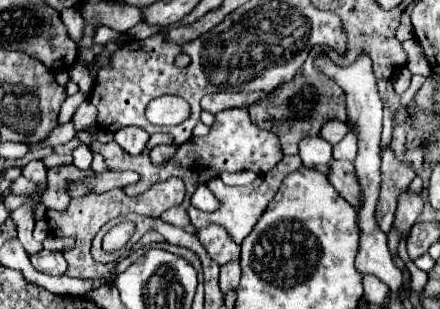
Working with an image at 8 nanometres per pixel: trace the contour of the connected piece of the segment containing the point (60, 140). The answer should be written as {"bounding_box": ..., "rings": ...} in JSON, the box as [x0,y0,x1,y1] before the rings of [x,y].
{"bounding_box":[28,120,75,150],"rings":[[[70,120],[64,125],[57,126],[51,133],[49,137],[38,144],[28,145],[30,150],[38,150],[45,147],[56,147],[58,145],[65,144],[72,140],[75,136],[75,129],[73,121]]]}

